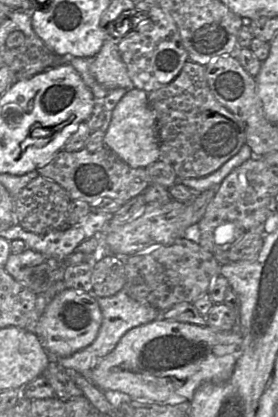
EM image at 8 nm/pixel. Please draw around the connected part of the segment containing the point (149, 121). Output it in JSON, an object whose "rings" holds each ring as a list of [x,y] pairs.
{"rings":[[[135,87],[127,90],[113,109],[103,142],[132,168],[146,168],[160,159],[156,116],[148,103],[147,92]]]}

